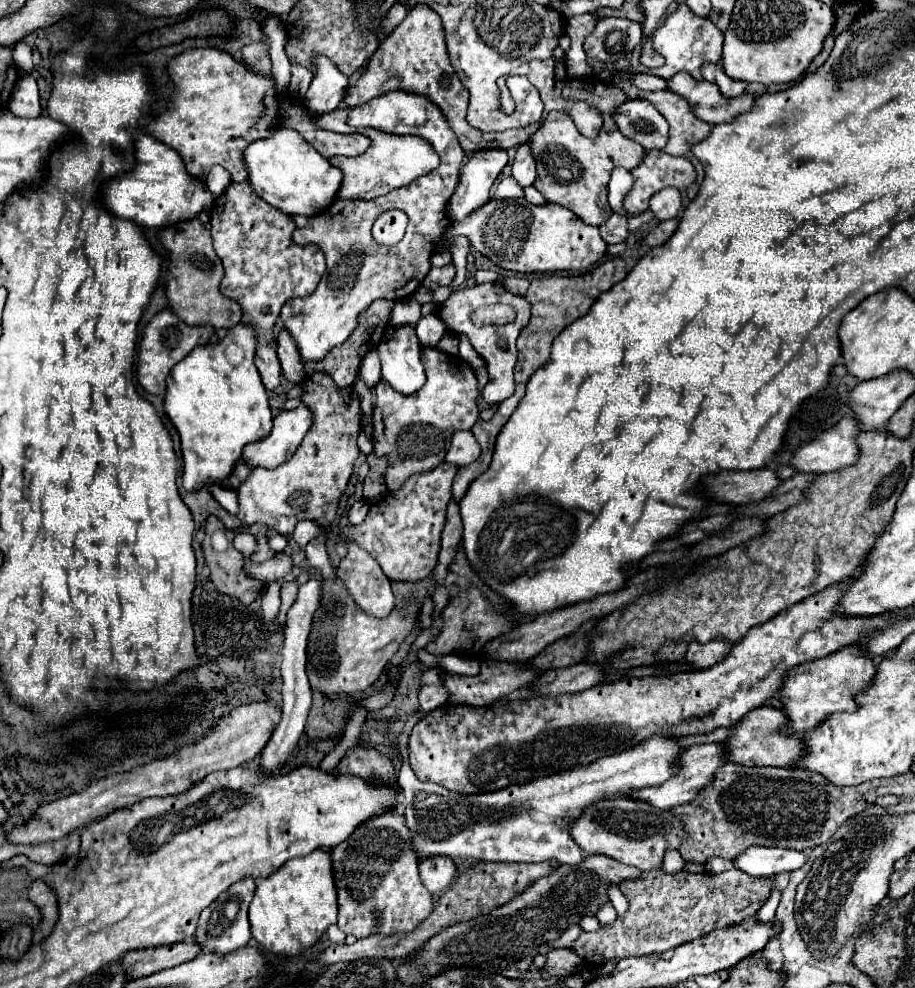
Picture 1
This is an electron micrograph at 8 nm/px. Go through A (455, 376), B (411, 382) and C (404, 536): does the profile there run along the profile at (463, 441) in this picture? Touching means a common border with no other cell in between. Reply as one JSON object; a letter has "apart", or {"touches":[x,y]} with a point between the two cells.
{"A":{"touches":[450,440]},"B":"apart","C":{"touches":[451,463]}}

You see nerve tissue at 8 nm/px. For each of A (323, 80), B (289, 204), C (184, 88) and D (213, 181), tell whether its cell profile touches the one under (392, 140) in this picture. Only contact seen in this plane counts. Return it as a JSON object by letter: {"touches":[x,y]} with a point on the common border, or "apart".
{"A":{"touches":[327,112]},"B":{"touches":[341,173]},"C":{"touches":[344,134]},"D":"apart"}

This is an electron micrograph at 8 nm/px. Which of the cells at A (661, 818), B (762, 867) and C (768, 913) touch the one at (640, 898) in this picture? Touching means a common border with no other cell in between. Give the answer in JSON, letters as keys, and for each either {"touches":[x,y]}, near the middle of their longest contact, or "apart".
{"A":{"touches":[651,870]},"B":{"touches":[749,874]},"C":{"touches":[767,899]}}

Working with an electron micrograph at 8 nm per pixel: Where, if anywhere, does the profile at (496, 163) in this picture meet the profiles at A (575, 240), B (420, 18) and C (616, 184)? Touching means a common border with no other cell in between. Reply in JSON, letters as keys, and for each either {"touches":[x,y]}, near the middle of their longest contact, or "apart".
{"A":{"touches":[471,212]},"B":{"touches":[486,149]},"C":"apart"}

